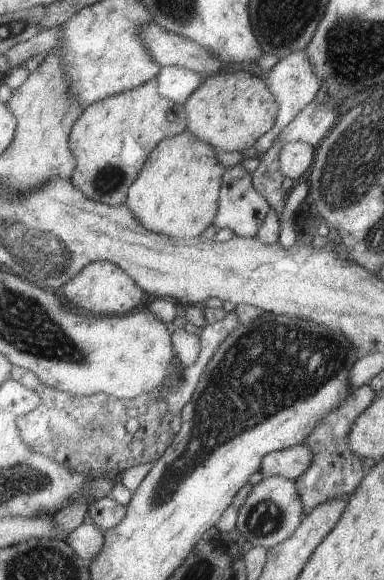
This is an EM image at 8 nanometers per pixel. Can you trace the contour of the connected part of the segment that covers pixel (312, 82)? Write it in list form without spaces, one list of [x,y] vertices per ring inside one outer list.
[[[304,50],[289,53],[283,59],[278,60],[263,81],[277,103],[277,116],[273,127],[267,133],[261,135],[253,144],[253,147],[257,151],[256,158],[258,159],[262,153],[265,153],[271,147],[273,140],[277,138],[281,129],[284,129],[297,116],[299,111],[302,111],[313,101],[317,91],[320,89],[319,79],[315,77],[313,69],[311,69],[309,61],[305,57]]]

